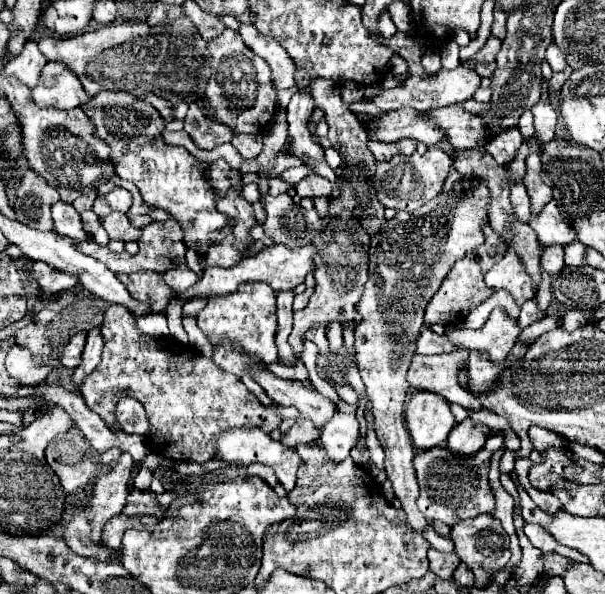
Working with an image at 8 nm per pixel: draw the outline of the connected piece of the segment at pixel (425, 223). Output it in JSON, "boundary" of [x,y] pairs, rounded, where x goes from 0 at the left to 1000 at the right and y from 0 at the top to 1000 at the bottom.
{"boundary":[[[749,288],[742,291],[732,322],[722,328],[722,335],[709,338],[702,348],[696,348],[689,359],[676,362],[669,355],[660,355],[650,369],[636,372],[623,396],[613,402],[610,416],[610,473],[603,476],[600,500],[590,510],[590,527],[597,530],[597,540],[587,551],[587,608],[597,625],[597,638],[607,655],[607,668],[617,685],[620,702],[620,729],[636,756],[636,793],[640,803],[650,813],[653,837],[663,843],[666,860],[673,864],[673,884],[683,894],[699,897],[706,891],[702,867],[689,857],[686,840],[693,833],[693,813],[683,790],[683,766],[686,753],[676,739],[676,726],[669,726],[669,672],[673,672],[673,621],[686,598],[686,574],[693,567],[696,547],[699,547],[699,527],[709,510],[709,503],[719,497],[722,483],[742,460],[745,446],[755,436],[765,436],[772,419],[785,419],[798,409],[802,396],[795,382],[805,375],[805,342],[808,342],[808,318],[802,315],[802,305],[765,298],[762,291]]]}

